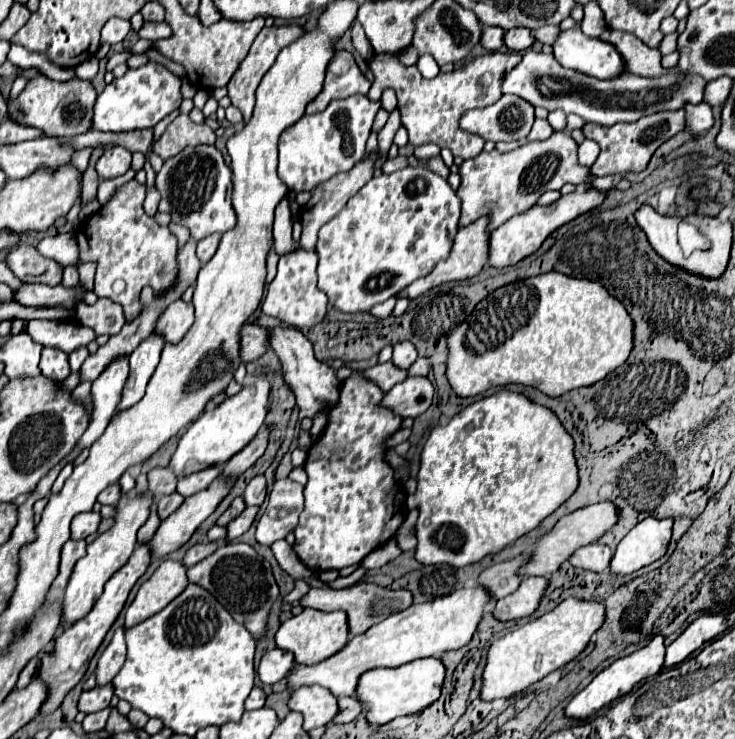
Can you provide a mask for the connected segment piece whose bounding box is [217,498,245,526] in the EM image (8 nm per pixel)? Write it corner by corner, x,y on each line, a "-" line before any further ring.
235,498
233,504
219,516
217,524
219,524
219,526
227,526
227,524
229,524
231,520
235,520
243,510
245,510
245,502
243,502
243,498

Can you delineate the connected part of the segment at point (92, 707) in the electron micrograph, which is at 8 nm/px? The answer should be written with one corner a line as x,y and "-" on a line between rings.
111,684
99,686
99,688
93,688
89,692
83,692
81,698
79,698
77,708
83,714
93,714
93,712
99,712
99,710
107,708
111,698
113,698
113,686

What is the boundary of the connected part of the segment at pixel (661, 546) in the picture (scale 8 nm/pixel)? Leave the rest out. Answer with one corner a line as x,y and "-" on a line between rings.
647,518
637,524
617,546
611,560
613,574
631,574
655,560
659,560
671,542
673,518
655,520

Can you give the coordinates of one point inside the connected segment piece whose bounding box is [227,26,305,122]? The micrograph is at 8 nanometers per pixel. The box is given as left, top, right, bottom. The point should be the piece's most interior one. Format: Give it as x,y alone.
241,88

